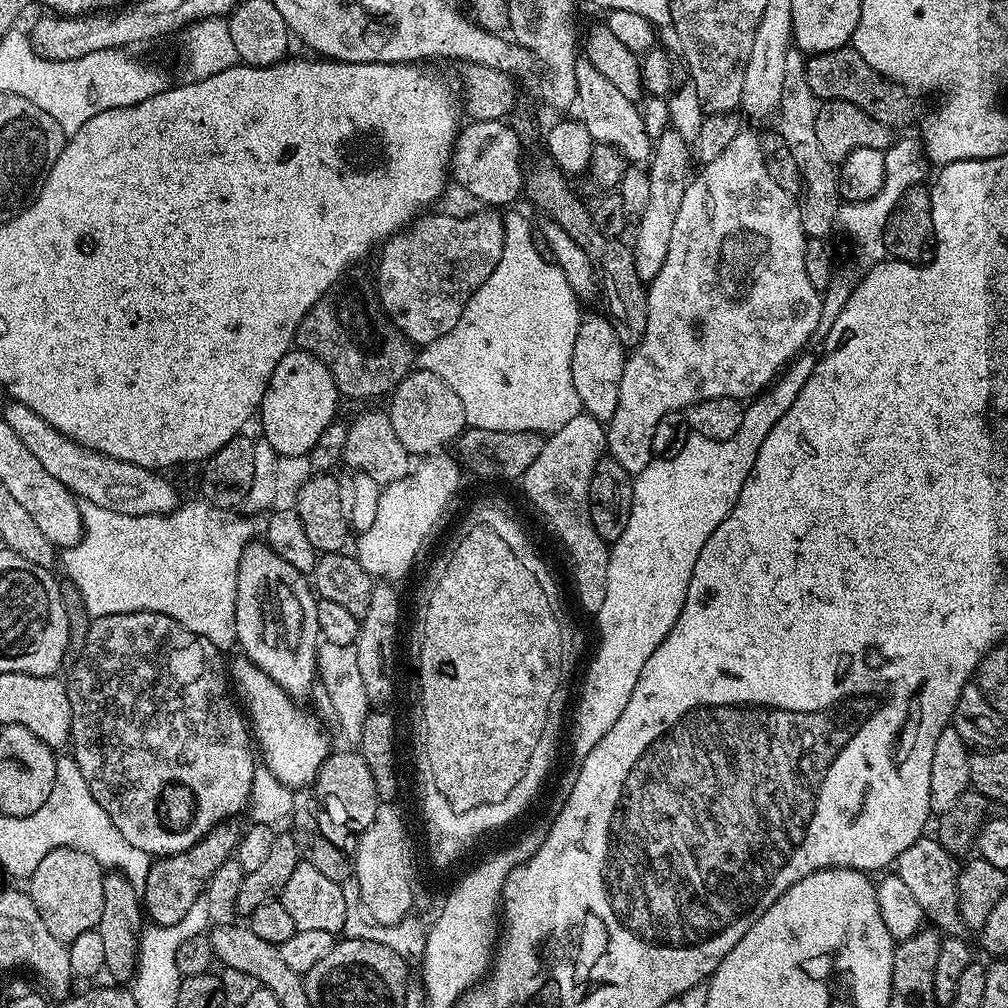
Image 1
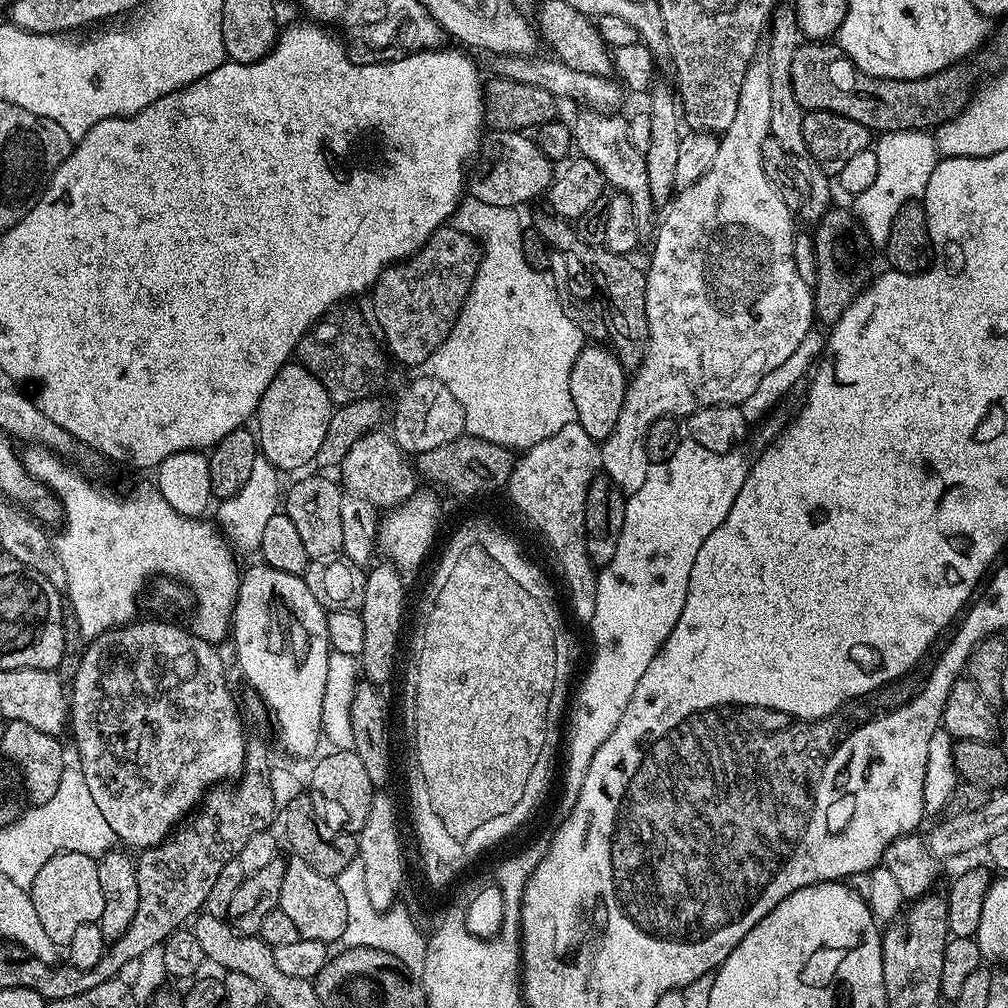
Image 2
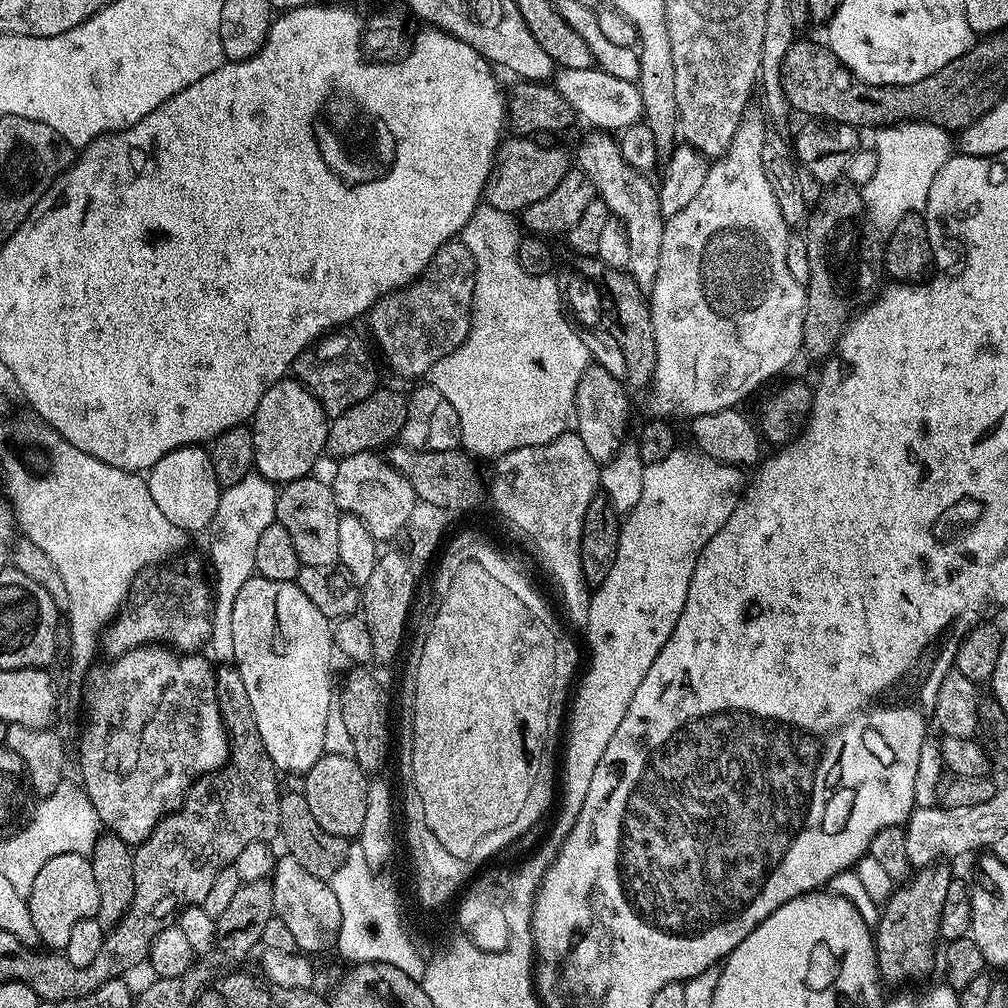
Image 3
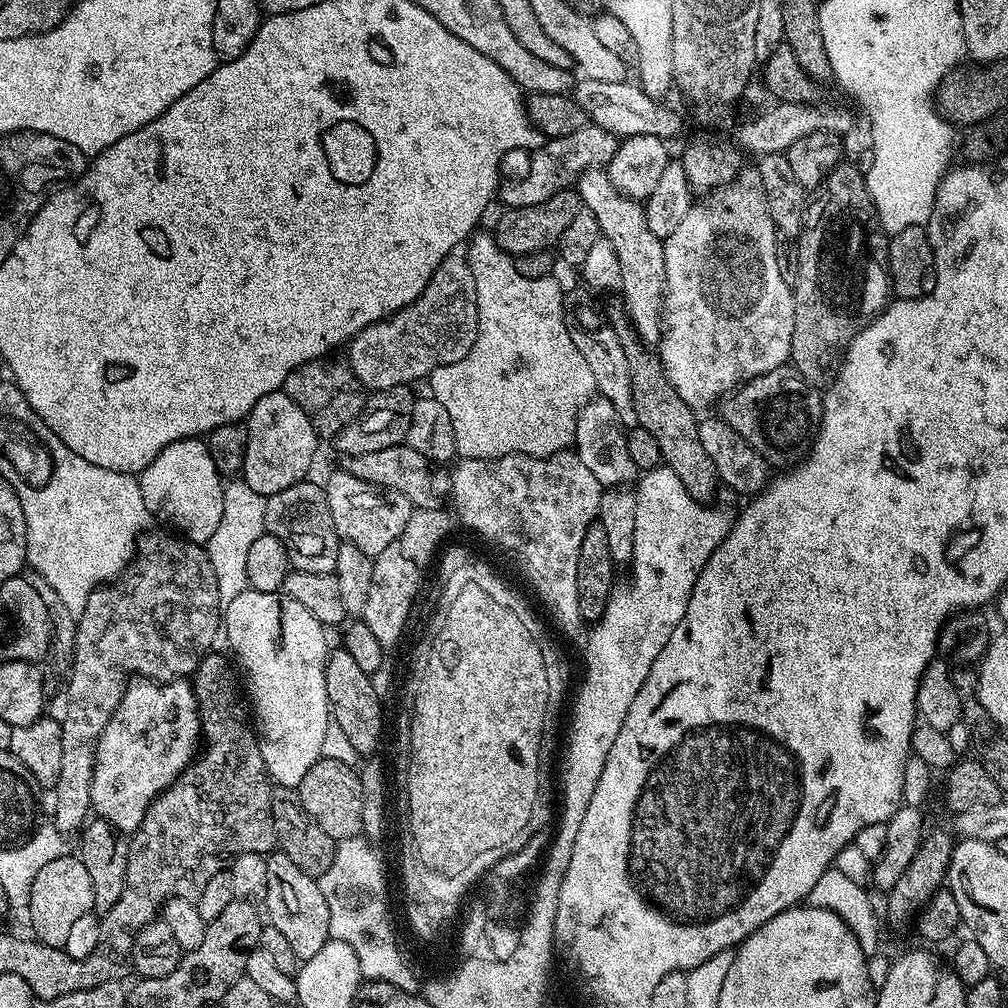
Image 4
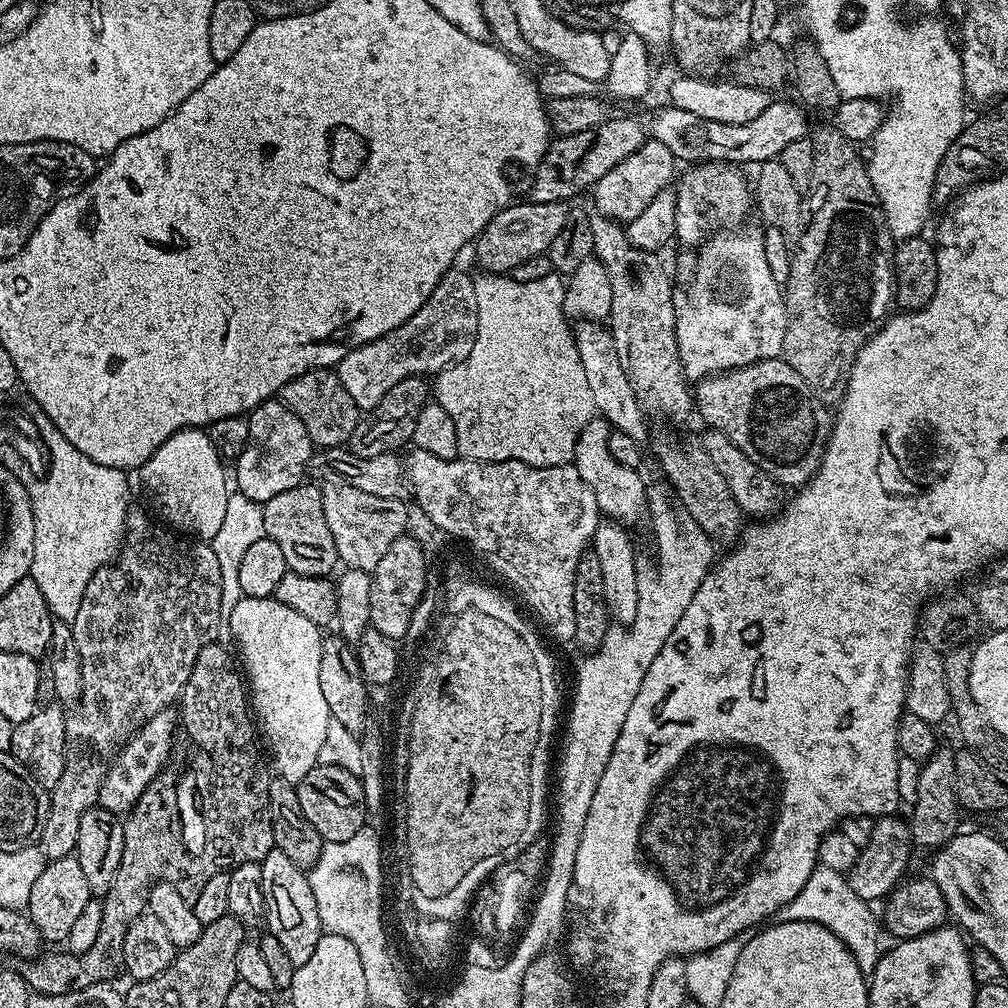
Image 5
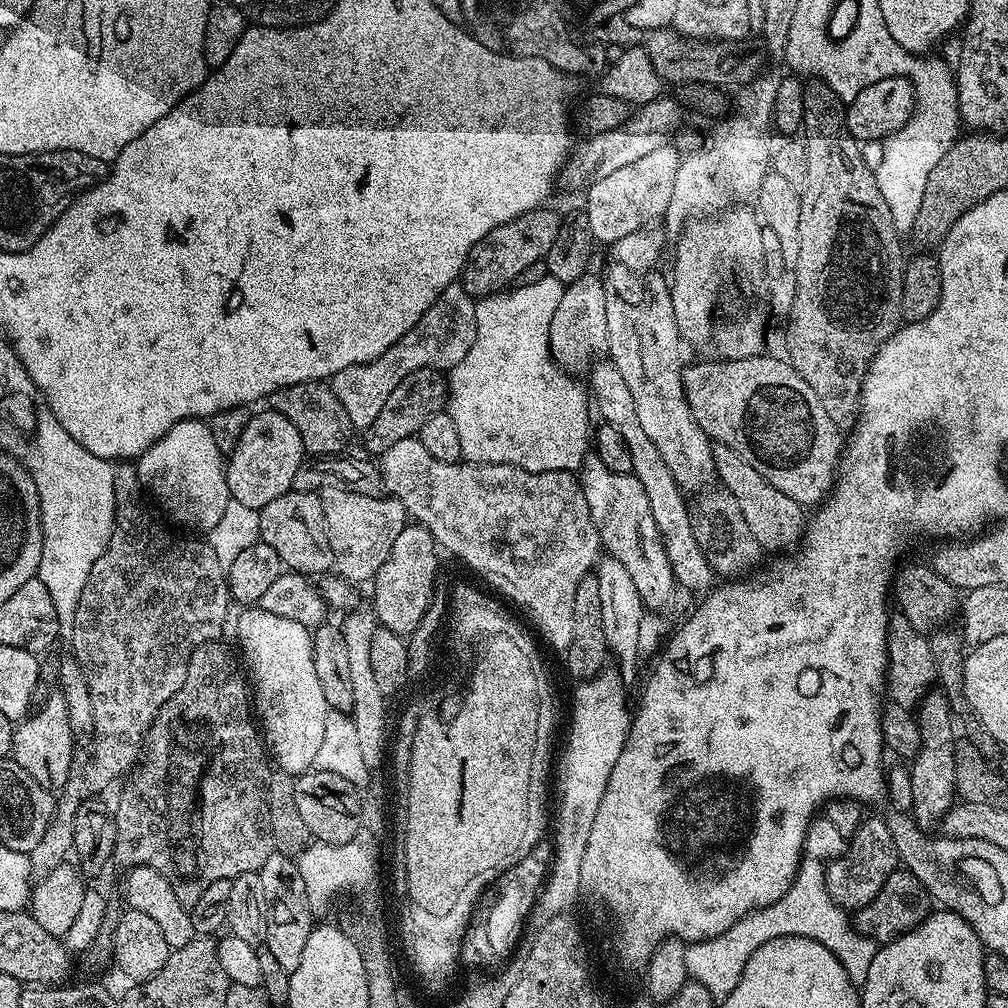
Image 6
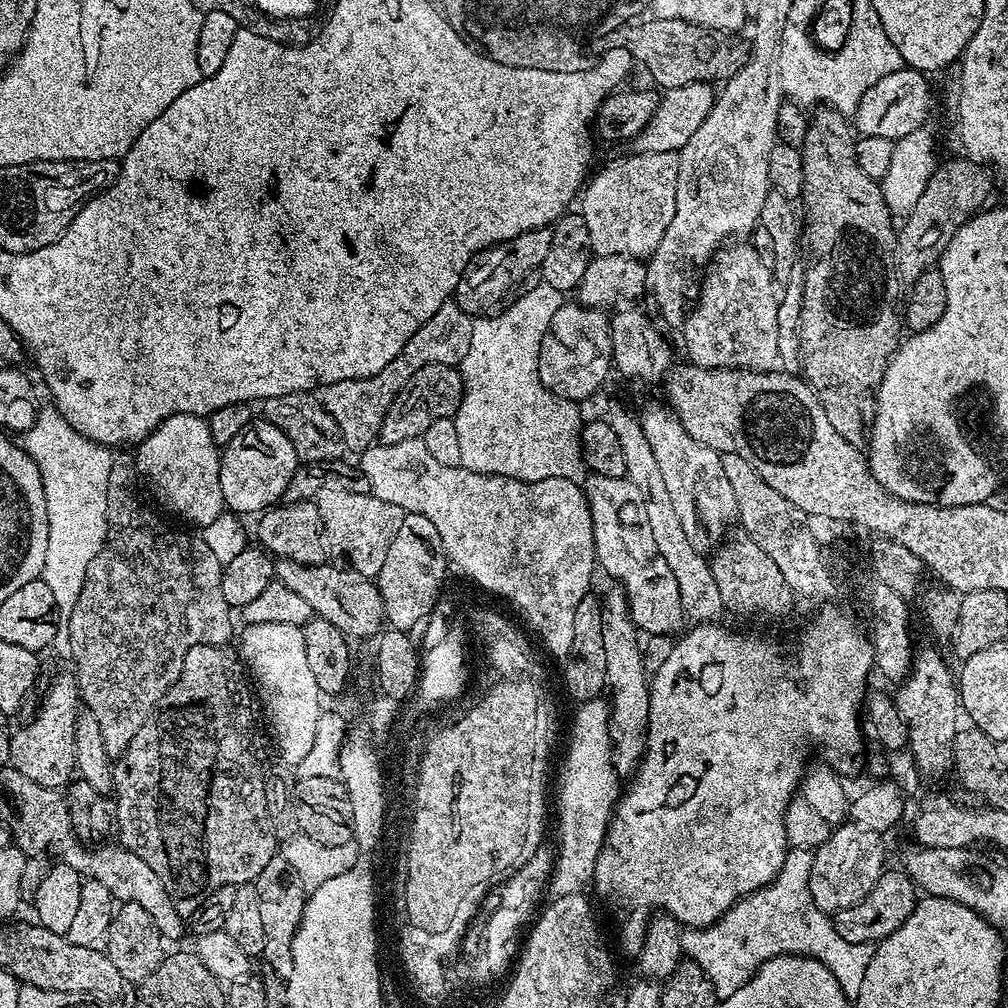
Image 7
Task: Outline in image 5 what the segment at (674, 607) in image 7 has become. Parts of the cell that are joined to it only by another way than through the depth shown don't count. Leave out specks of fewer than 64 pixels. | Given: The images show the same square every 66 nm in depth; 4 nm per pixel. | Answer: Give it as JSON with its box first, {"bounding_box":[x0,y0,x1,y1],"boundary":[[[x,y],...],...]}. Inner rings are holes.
{"bounding_box":[574,418,649,526],"boundary":[[[594,418],[578,434],[578,446],[574,463],[578,474],[582,474],[582,480],[594,490],[594,498],[598,502],[601,513],[609,520],[615,520],[617,524],[633,526],[640,519],[645,519],[648,512],[649,493],[644,493],[644,480],[637,469],[630,466],[622,466],[610,454],[610,436],[614,428],[603,418]]]}

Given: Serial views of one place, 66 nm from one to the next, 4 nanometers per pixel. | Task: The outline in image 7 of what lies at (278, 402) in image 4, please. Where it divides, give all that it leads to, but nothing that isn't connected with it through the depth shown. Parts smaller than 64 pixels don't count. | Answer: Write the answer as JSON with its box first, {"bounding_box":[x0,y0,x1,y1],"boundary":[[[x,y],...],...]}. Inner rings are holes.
{"bounding_box":[220,419,297,514],"boundary":[[[253,419],[242,434],[237,434],[229,444],[223,445],[220,454],[220,481],[225,509],[233,514],[267,512],[283,501],[286,486],[290,486],[290,478],[294,478],[297,471],[294,442],[290,442],[290,438],[268,420]]]}

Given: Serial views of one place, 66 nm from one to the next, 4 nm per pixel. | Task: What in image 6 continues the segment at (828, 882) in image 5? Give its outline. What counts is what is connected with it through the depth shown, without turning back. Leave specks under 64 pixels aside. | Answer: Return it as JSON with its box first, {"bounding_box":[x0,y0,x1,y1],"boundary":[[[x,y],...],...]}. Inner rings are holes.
{"bounding_box":[723,855,877,986],"boundary":[[[805,855],[800,861],[800,869],[796,872],[794,882],[782,898],[765,908],[754,910],[738,922],[734,922],[728,930],[723,931],[723,936],[728,936],[728,956],[736,952],[740,956],[740,969],[746,970],[746,962],[758,950],[758,946],[766,946],[779,936],[805,936],[822,942],[842,962],[846,974],[850,974],[852,983],[863,986],[866,982],[866,974],[870,974],[870,962],[874,962],[874,954],[877,950],[876,941],[856,931],[849,913],[839,904],[832,901],[832,895],[824,881],[825,865],[818,858]]]}

